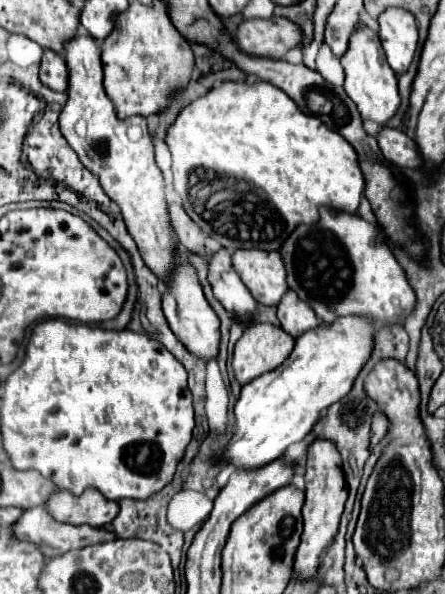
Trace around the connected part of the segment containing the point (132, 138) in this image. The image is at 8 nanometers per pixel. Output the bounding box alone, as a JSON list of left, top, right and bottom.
[59,34,175,278]

